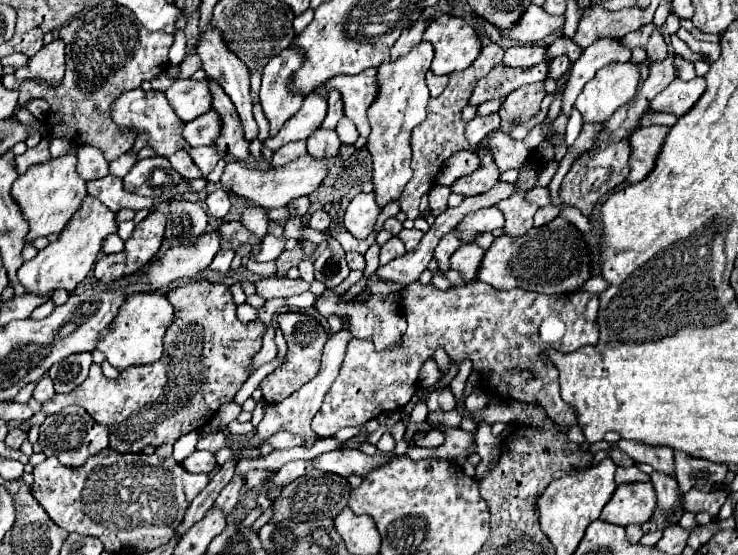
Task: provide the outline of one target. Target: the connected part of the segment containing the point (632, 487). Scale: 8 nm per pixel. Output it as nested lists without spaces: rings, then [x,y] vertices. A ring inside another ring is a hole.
[[[650,482],[620,484],[604,506],[600,518],[610,524],[630,526],[644,524],[650,520],[656,508],[656,492]],[[624,520],[624,522],[622,522]]]

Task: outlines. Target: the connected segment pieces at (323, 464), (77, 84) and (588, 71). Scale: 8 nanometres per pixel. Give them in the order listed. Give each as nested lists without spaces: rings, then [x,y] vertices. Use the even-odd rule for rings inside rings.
[[[401,440],[396,443],[396,448],[392,452],[376,452],[374,456],[368,456],[360,450],[332,450],[322,456],[318,456],[318,470],[340,474],[344,478],[348,476],[362,476],[366,478],[368,472],[380,468],[384,462],[388,462],[393,456],[404,454],[409,448],[409,441]]]
[[[98,4],[94,8],[82,10],[68,24],[64,24],[60,28],[60,40],[64,40],[64,44],[66,44],[66,74],[64,74],[64,80],[60,82],[60,86],[52,90],[58,94],[52,94],[52,98],[50,98],[50,112],[48,112],[46,124],[52,132],[48,134],[48,138],[42,138],[38,146],[15,157],[18,175],[24,174],[32,164],[44,164],[50,160],[48,148],[50,148],[52,138],[64,138],[76,146],[84,146],[84,144],[96,146],[98,150],[102,150],[102,154],[104,154],[104,158],[108,158],[108,162],[126,154],[132,148],[136,136],[118,130],[118,126],[110,118],[110,104],[122,92],[138,88],[144,80],[150,80],[168,68],[168,48],[172,46],[174,36],[166,34],[166,32],[146,30],[144,26],[140,26],[140,22],[136,22],[136,16],[132,14],[132,10],[128,10],[124,6]]]
[[[598,38],[592,46],[588,46],[582,56],[572,62],[570,76],[562,92],[562,114],[570,116],[576,96],[582,92],[584,84],[598,72],[598,68],[608,66],[610,62],[628,62],[630,50],[620,46],[618,38]]]

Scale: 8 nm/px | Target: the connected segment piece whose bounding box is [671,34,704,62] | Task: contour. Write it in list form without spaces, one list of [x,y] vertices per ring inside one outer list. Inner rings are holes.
[[[676,34],[671,36],[671,45],[673,47],[674,53],[687,61],[695,62],[697,60],[703,60],[704,58],[704,55],[701,53],[694,53],[691,51],[688,45]]]

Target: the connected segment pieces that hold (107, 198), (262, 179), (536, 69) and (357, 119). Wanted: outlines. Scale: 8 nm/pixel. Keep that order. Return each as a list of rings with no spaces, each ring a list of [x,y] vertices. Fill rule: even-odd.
[[[106,176],[106,178],[100,178],[100,180],[90,180],[86,186],[88,186],[88,194],[96,196],[100,202],[115,213],[124,208],[132,210],[152,208],[156,202],[178,198],[184,192],[190,192],[190,188],[186,184],[180,184],[176,188],[176,192],[172,192],[172,194],[164,192],[164,194],[160,194],[156,198],[146,198],[146,196],[138,196],[138,194],[126,192],[122,188],[122,178],[116,178],[116,176]]]
[[[302,156],[286,166],[272,168],[272,170],[252,170],[252,168],[246,168],[238,160],[228,160],[220,182],[228,192],[254,200],[256,204],[260,204],[264,208],[280,208],[280,206],[286,206],[288,202],[292,202],[294,198],[308,196],[310,192],[314,192],[320,186],[326,172],[328,172],[328,162],[314,160],[312,156]]]
[[[546,60],[528,68],[528,70],[512,70],[510,66],[504,64],[496,64],[488,76],[480,78],[480,82],[476,82],[476,88],[470,96],[470,104],[478,106],[486,100],[498,100],[498,98],[506,98],[512,90],[524,86],[524,84],[532,84],[532,82],[542,82],[546,80]]]
[[[368,68],[354,76],[336,76],[328,80],[324,86],[318,86],[314,92],[328,96],[330,90],[338,90],[344,102],[344,116],[348,116],[362,138],[368,136],[368,118],[366,110],[376,98],[378,82],[376,82],[376,68]]]

